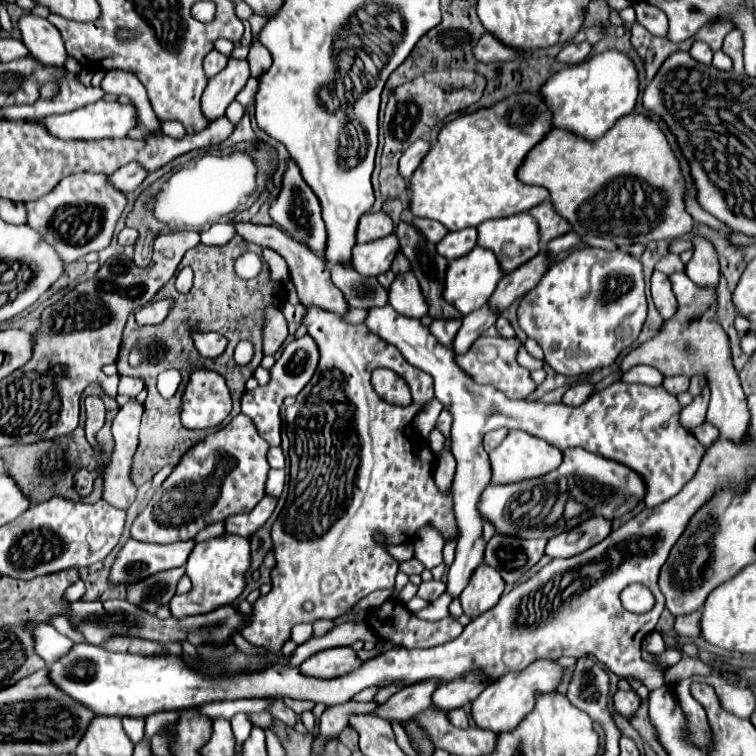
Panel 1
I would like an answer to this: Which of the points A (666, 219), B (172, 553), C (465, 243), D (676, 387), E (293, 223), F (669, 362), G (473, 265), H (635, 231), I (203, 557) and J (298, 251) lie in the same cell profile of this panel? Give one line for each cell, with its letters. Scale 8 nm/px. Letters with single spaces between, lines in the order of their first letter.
A H
B
C
D
E
F
G
I
J

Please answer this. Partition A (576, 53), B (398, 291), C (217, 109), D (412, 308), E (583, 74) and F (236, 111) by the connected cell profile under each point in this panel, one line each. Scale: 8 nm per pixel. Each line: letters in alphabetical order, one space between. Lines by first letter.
A
B D
C
E
F

